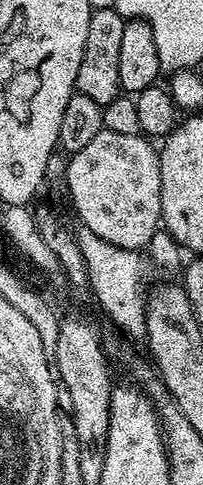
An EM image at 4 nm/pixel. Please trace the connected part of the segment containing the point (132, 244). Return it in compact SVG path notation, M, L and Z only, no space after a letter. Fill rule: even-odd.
M102 130L88 142L87 146L70 155L68 172L64 179L68 182L68 195L72 198L72 207L81 219L83 230L94 233L101 243L109 243L127 251L140 251L147 248L156 236L160 222L160 194L162 177L160 176L160 156L157 148L143 134L130 137L123 133L110 133Z

